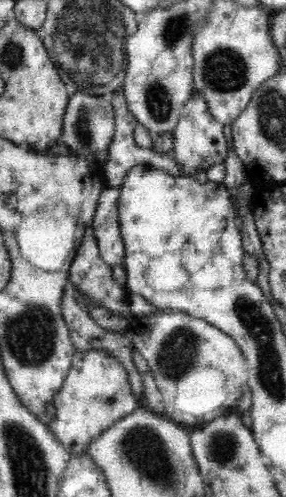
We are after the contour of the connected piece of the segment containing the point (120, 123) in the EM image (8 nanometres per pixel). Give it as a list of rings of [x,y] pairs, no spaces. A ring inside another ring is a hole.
[[[123,87],[116,88],[115,92],[112,92],[110,97],[112,101],[112,108],[114,109],[114,118],[116,119],[116,127],[114,130],[114,137],[111,141],[110,147],[108,148],[108,154],[106,162],[101,165],[101,171],[99,175],[104,173],[104,179],[106,180],[106,186],[108,188],[119,188],[122,185],[122,180],[127,174],[127,171],[134,167],[135,165],[140,165],[143,163],[149,163],[153,166],[168,172],[173,176],[183,176],[183,171],[181,171],[181,165],[177,163],[173,151],[168,153],[157,153],[151,148],[141,148],[135,142],[133,138],[133,132],[135,126],[137,126],[138,121],[135,116],[129,111],[126,103],[126,96]]]

